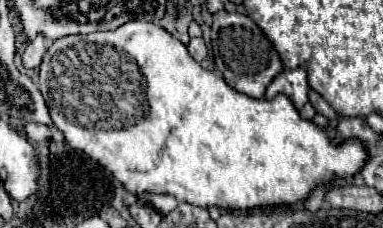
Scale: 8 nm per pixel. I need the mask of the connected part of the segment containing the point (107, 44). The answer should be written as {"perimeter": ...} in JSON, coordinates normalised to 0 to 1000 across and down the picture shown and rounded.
{"perimeter":[[[345,88],[319,105],[303,132],[287,140],[245,140],[225,158],[167,158],[136,184],[136,202],[120,219],[120,246],[104,281],[104,404],[125,456],[125,491],[146,561],[167,588],[172,632],[183,649],[209,658],[245,693],[261,728],[272,728],[313,807],[345,842],[345,851],[449,851],[465,886],[491,886],[507,904],[548,912],[548,904],[580,904],[580,912],[616,912],[616,921],[648,921],[663,904],[700,904],[700,895],[773,895],[778,877],[799,877],[804,851],[830,807],[862,807],[872,772],[924,772],[940,754],[940,737],[956,711],[956,658],[935,614],[903,614],[893,632],[867,632],[856,614],[851,570],[820,553],[809,526],[789,526],[768,456],[757,456],[752,421],[715,421],[715,439],[684,430],[653,430],[611,386],[601,386],[585,342],[564,316],[548,316],[527,298],[491,228],[491,211],[454,158],[444,158],[423,114],[392,105],[376,88]]]}

